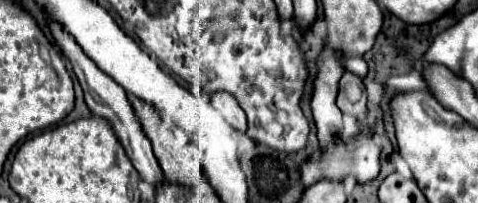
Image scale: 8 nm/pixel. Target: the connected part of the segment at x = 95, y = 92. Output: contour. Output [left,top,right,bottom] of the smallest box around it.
[47,17,165,187]

